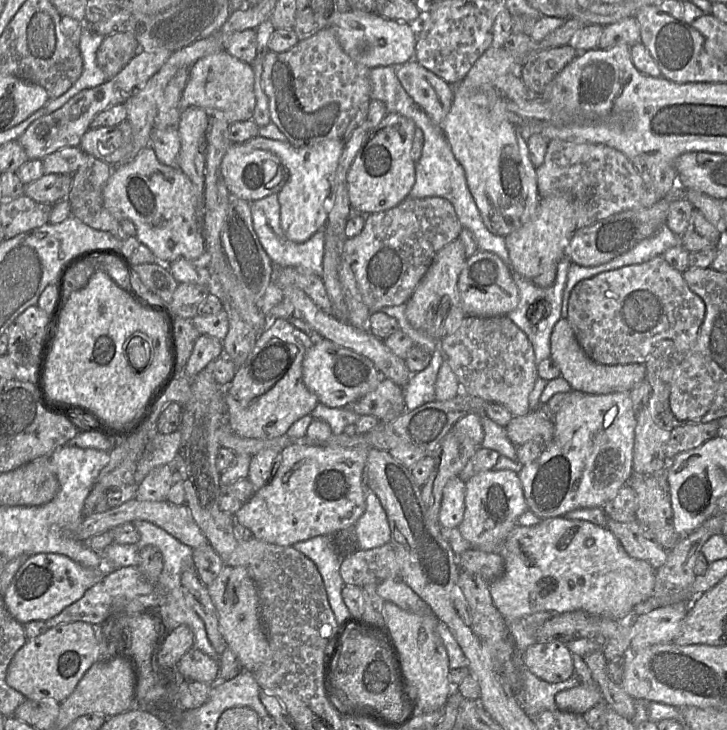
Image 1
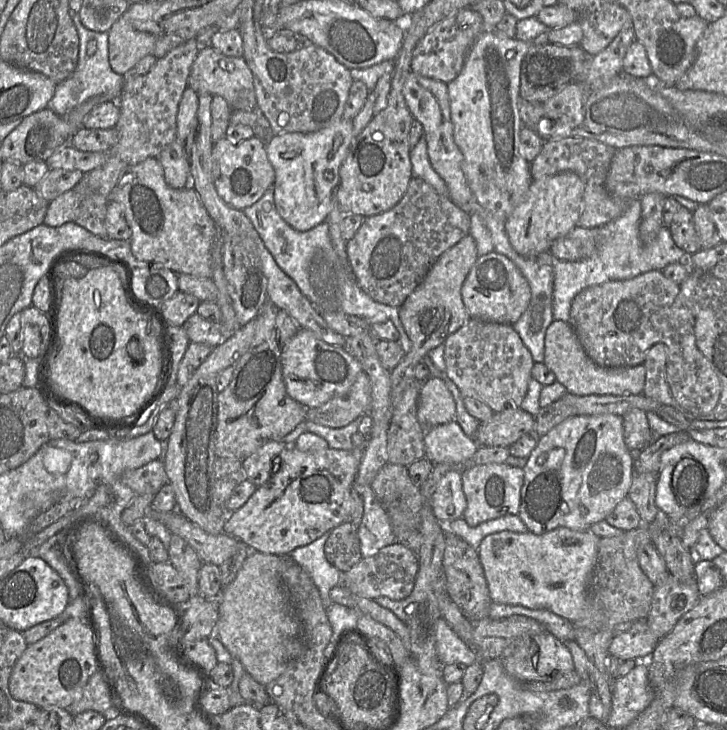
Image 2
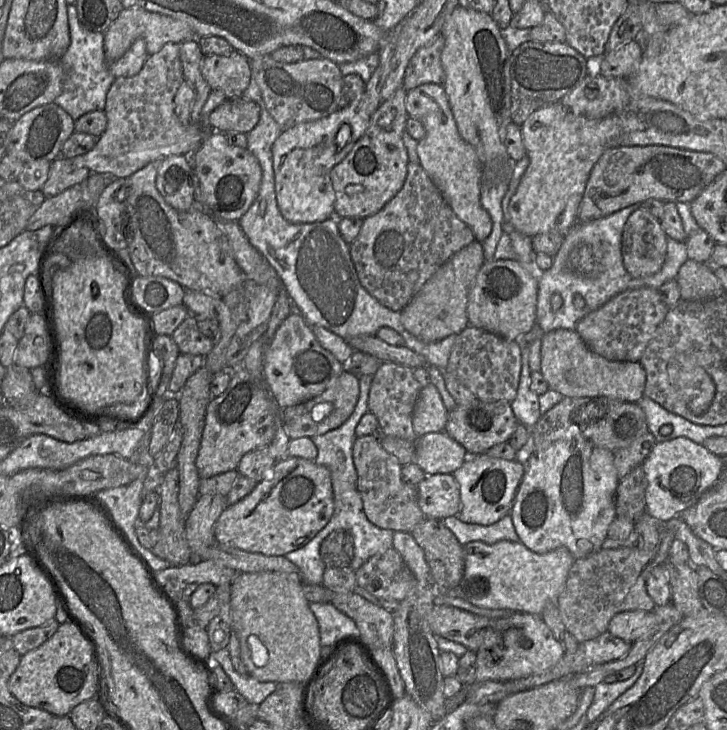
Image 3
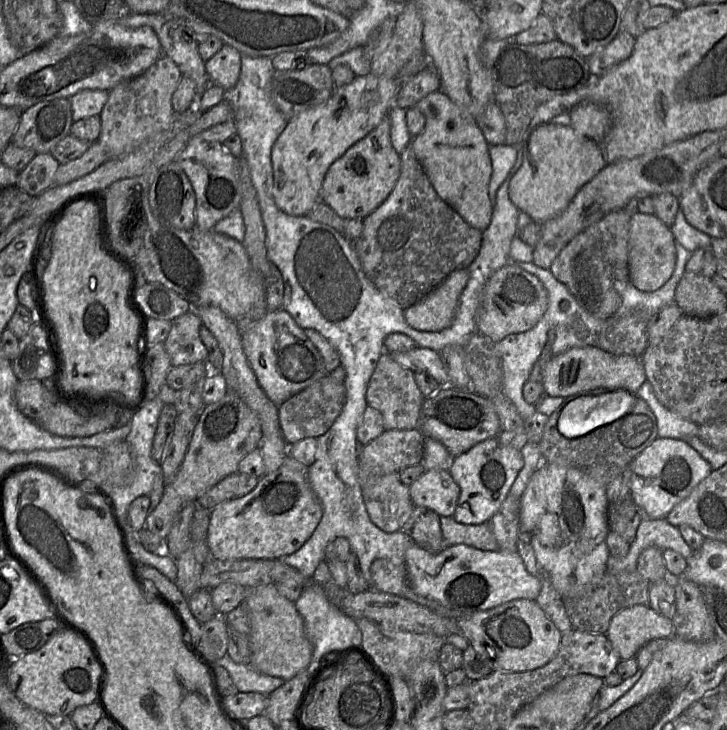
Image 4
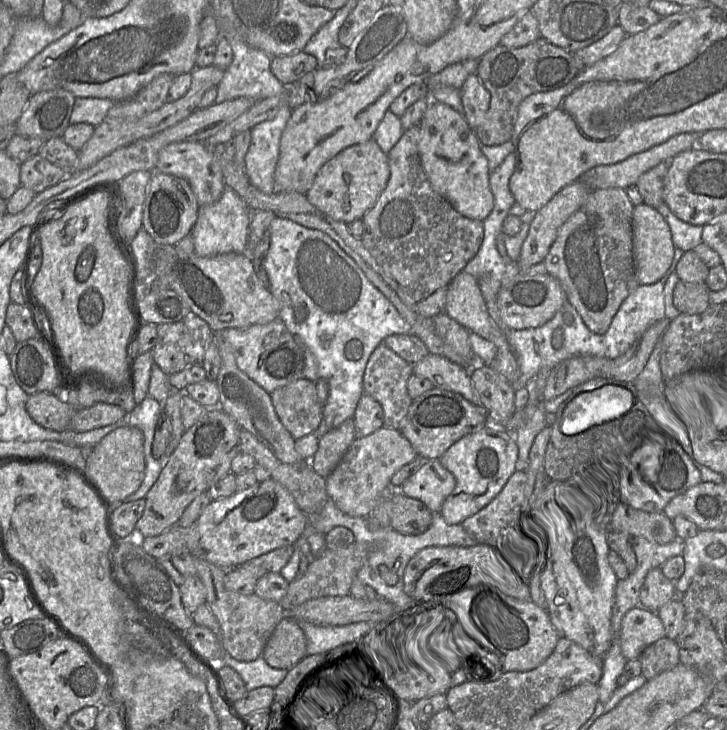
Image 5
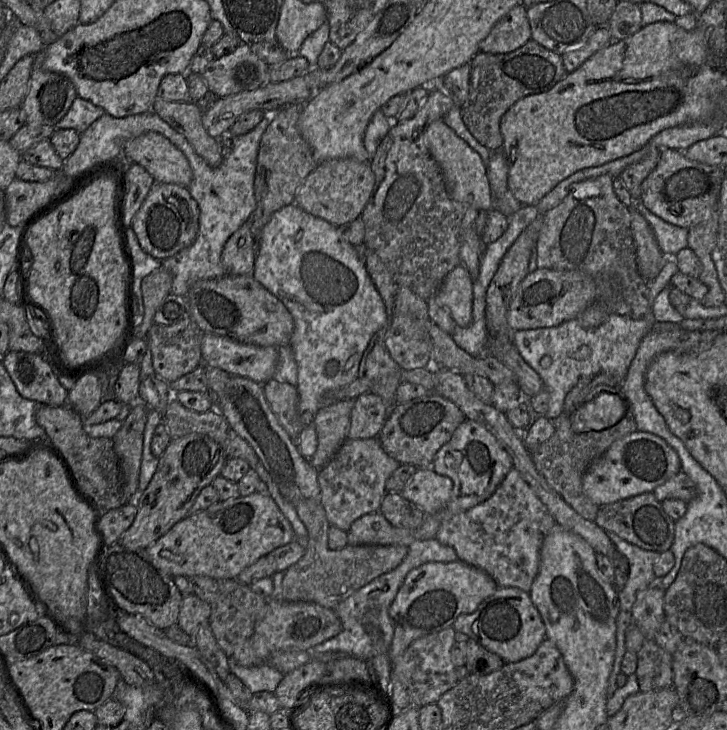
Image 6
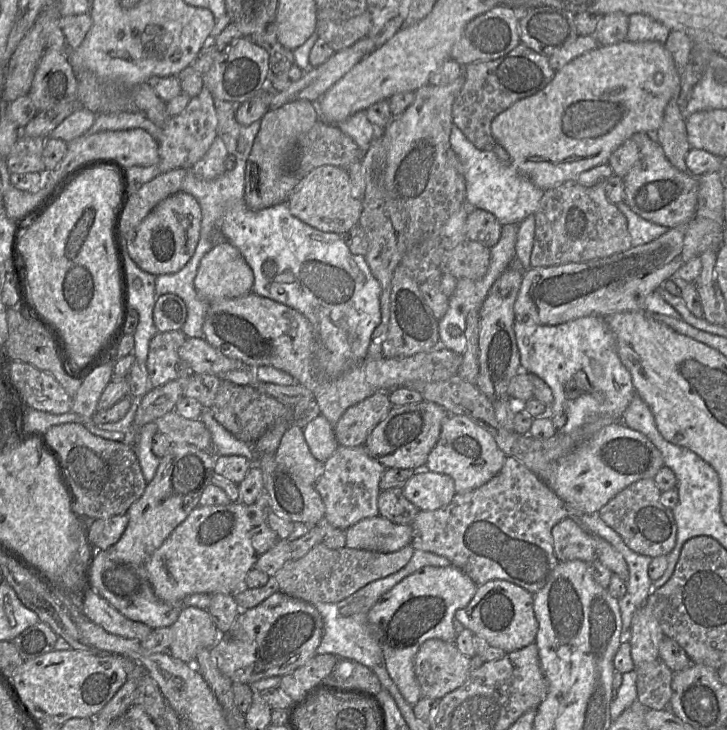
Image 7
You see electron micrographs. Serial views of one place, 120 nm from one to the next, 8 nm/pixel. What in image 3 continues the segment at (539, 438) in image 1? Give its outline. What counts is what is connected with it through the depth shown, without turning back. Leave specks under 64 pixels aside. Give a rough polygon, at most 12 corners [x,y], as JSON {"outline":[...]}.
{"outline":[[508,402],[457,404],[444,431],[469,455],[509,442]]}

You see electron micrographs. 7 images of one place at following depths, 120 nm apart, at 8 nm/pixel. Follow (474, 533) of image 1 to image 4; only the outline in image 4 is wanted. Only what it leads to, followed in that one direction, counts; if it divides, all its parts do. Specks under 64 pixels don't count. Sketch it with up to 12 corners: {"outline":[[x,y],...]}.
{"outline":[[486,439],[453,457],[452,515],[488,522],[522,467],[520,451]]}

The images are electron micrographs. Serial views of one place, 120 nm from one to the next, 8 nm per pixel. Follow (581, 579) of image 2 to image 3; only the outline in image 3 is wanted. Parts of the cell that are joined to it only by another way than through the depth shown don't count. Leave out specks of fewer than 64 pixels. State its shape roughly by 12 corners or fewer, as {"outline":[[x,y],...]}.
{"outline":[[520,541],[463,546],[446,592],[488,609],[541,616],[575,559]]}

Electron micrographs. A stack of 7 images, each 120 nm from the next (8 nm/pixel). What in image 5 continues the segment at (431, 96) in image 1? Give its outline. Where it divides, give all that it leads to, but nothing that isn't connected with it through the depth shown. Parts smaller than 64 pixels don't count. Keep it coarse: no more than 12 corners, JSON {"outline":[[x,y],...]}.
{"outline":[[434,100],[418,151],[463,216],[493,209],[488,160],[463,114]]}

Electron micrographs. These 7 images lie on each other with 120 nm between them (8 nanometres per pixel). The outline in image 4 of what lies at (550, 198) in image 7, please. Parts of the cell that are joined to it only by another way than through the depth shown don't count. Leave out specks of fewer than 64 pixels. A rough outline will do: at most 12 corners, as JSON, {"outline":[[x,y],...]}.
{"outline":[[633,213],[577,234],[549,270],[579,305],[609,319],[629,280]]}

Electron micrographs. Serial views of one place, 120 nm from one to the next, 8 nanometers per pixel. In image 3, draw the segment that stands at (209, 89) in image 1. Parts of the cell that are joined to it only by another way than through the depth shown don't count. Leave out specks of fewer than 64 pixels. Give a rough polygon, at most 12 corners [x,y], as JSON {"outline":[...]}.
{"outline":[[235,50],[203,55],[212,90],[241,98],[252,77],[250,60]]}

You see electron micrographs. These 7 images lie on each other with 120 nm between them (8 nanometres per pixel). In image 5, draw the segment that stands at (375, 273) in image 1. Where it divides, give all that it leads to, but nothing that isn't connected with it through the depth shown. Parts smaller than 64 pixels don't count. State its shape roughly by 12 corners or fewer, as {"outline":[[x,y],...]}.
{"outline":[[419,124],[390,177],[361,241],[418,303],[478,252],[483,222],[431,187]]}

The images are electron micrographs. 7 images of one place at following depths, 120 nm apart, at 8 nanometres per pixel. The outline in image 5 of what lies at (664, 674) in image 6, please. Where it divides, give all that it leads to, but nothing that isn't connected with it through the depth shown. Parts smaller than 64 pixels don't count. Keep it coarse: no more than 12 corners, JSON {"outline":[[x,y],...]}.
{"outline":[[664,636],[638,660],[650,680],[680,663],[676,641]]}

